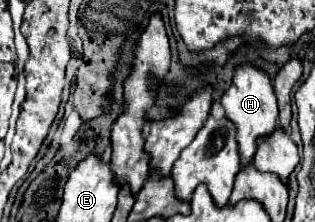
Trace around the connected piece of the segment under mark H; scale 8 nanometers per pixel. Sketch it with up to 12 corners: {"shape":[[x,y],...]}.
{"shape":[[240,66],[222,96],[240,168],[278,126],[272,80]]}

